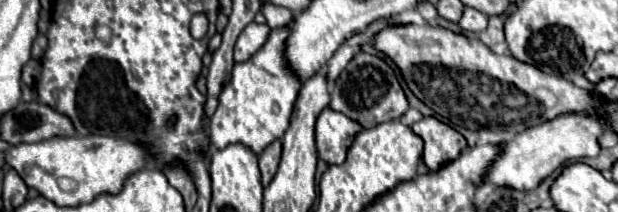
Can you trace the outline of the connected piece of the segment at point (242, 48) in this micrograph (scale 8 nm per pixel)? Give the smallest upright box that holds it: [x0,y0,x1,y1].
[234,22,270,62]

